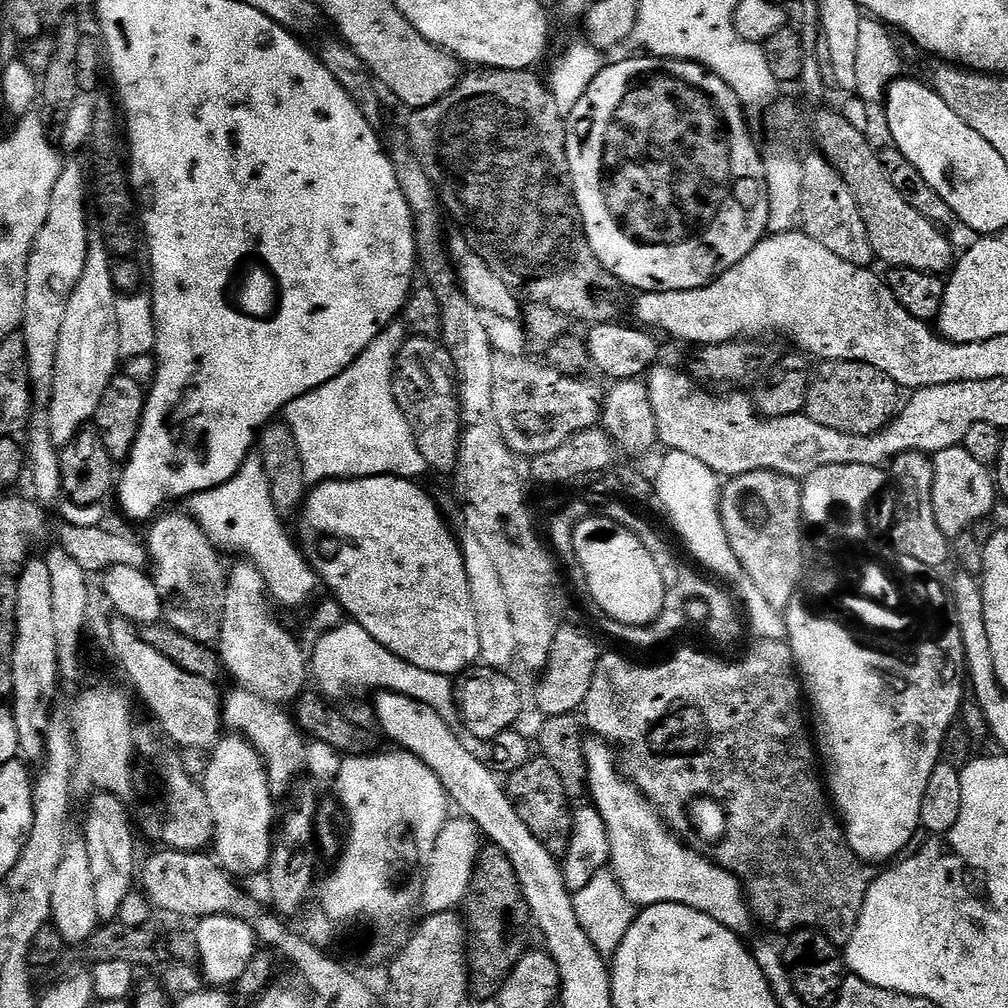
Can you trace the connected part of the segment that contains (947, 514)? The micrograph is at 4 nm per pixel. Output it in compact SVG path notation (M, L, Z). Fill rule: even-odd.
M962 446L935 453L931 462L934 522L944 536L954 538L976 526L983 516L991 514L992 507L998 501L996 481L989 465L978 462L978 458L970 458Z

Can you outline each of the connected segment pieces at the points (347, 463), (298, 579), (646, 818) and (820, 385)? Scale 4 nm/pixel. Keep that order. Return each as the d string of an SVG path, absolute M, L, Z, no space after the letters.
M395 320L362 350L362 354L338 378L334 378L326 387L315 388L313 392L299 396L284 407L283 423L294 436L298 444L298 454L302 458L304 480L310 486L323 484L326 480L343 480L358 476L391 476L420 478L429 471L426 458L414 442L410 422L402 414L398 402L392 393L392 369L396 366L396 356L400 347L408 338L408 329L403 321Z
M249 454L249 456L247 456L242 462L242 466L238 470L238 474L234 474L234 478L230 478L222 486L198 493L198 495L189 499L187 504L189 508L187 508L187 511L190 513L192 519L196 521L198 527L200 527L206 534L208 541L210 541L217 550L224 554L227 554L227 552L237 552L237 554L240 555L237 557L243 558L245 561L247 561L247 563L254 565L254 567L260 571L262 578L268 584L268 595L273 601L275 601L275 603L277 600L277 602L280 603L284 608L300 608L304 603L307 602L308 599L311 598L312 595L315 594L316 588L318 589L317 574L315 570L313 570L313 568L311 568L311 566L308 564L308 560L306 557L304 557L304 553L301 552L299 543L297 543L293 537L292 540L290 537L288 537L287 530L284 529L283 524L280 522L280 520L282 520L282 516L281 513L277 512L276 507L270 498L270 486L268 479L266 478L266 470L264 469L264 463L260 461L259 455Z
M588 738L584 741L584 761L588 778L586 792L592 800L591 807L596 808L606 826L609 835L610 871L616 877L622 894L631 904L647 906L649 904L677 904L690 906L690 910L698 910L714 922L722 922L730 931L737 934L743 933L743 928L748 923L753 923L754 917L749 911L749 903L745 897L744 885L739 878L721 868L719 864L699 856L692 848L687 848L680 840L675 840L668 833L669 825L665 823L659 812L649 804L648 799L636 789L631 780L622 775L621 769L612 761L613 749L599 738Z
M826 360L819 367L808 385L803 410L803 415L818 422L818 426L846 434L874 434L896 415L902 392L882 370L853 360Z

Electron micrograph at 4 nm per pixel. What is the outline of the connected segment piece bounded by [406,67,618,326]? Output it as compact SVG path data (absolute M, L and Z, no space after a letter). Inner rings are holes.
M482 68L465 75L456 83L456 88L450 90L438 102L434 102L425 108L417 108L411 113L408 120L408 137L406 143L416 156L416 161L426 170L430 182L436 188L440 196L443 211L456 219L455 227L466 238L466 242L510 286L510 290L520 297L521 301L530 304L545 304L550 310L558 310L562 315L567 316L569 321L581 320L584 326L593 324L607 324L615 321L616 300L612 297L612 291L618 288L617 281L606 270L606 266L600 264L600 259L592 253L590 242L584 233L584 226L580 222L580 211L576 208L576 195L572 189L572 175L568 165L566 154L566 116L558 110L558 102L554 102L552 89L547 83L544 84L535 76L535 71L519 68L518 70L506 70L505 68Z

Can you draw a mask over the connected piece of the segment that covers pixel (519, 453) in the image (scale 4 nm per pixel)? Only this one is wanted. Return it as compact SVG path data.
M501 352L494 358L494 418L502 430L508 448L517 457L531 458L546 454L569 440L576 432L597 427L602 416L602 396L596 393L588 378L559 376L547 363L524 356L507 356Z

